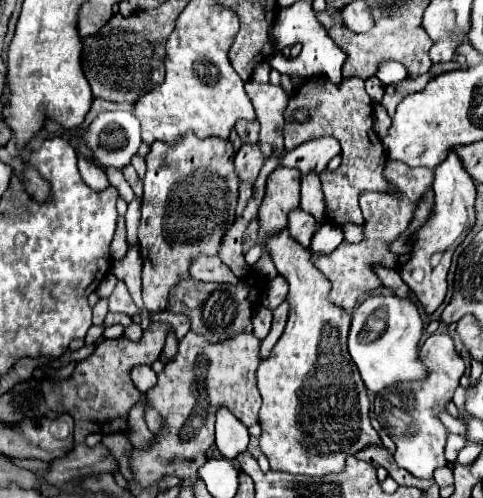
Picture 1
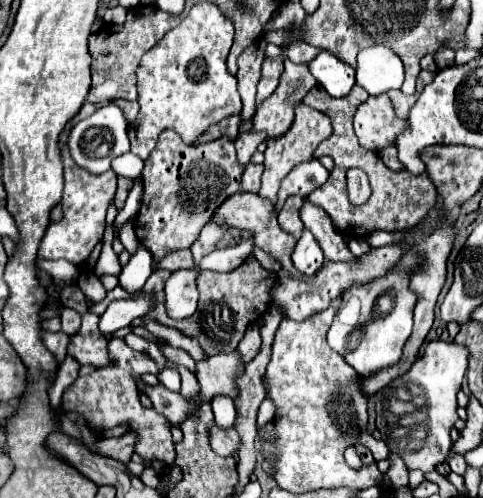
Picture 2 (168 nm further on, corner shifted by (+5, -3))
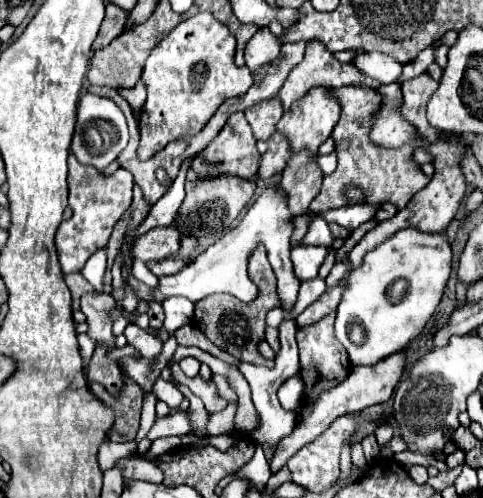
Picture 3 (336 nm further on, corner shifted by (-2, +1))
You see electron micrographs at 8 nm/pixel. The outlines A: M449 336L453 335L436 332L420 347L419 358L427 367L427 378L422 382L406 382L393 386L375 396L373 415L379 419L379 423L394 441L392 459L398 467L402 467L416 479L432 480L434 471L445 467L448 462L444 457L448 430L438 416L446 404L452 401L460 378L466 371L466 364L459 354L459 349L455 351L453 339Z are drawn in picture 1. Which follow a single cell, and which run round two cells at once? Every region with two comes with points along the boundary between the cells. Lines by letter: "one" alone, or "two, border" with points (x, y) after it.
A: one

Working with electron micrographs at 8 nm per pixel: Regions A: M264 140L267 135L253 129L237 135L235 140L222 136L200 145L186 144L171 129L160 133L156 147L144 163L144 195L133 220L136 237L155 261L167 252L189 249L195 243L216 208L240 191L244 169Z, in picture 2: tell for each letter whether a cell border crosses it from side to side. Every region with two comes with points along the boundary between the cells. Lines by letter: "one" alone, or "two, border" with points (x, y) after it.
A: two, border (235, 140), (236, 157), (245, 166)

